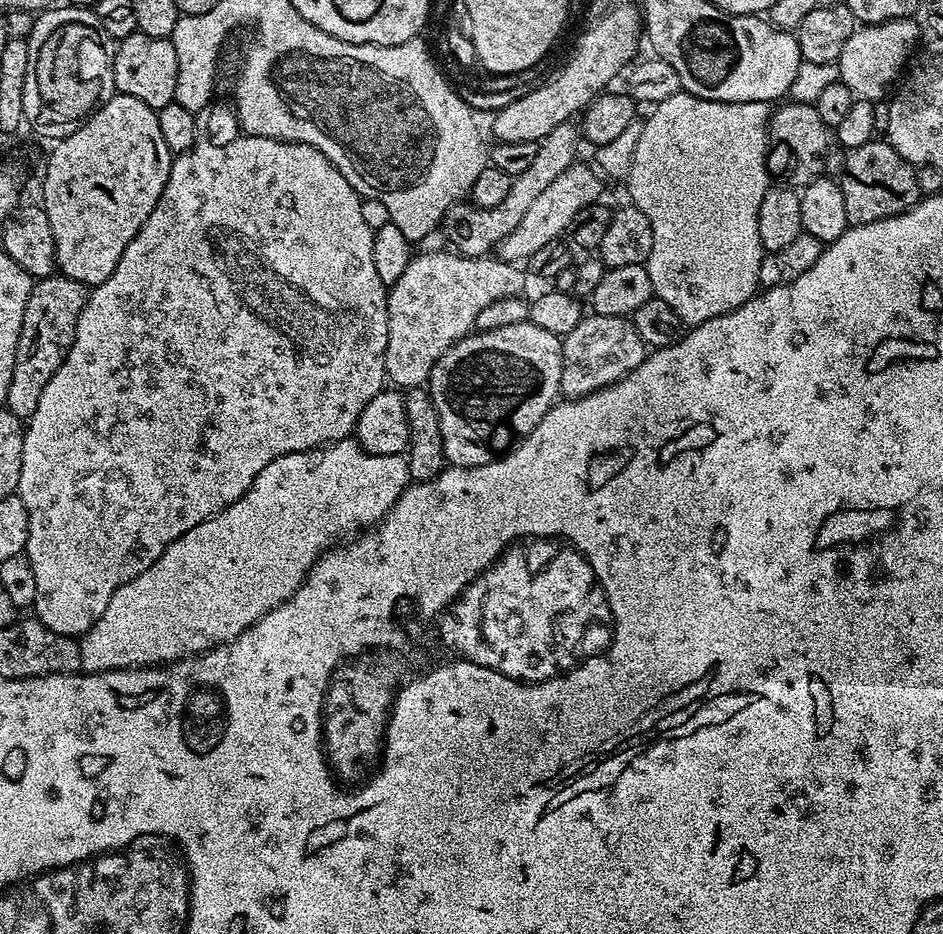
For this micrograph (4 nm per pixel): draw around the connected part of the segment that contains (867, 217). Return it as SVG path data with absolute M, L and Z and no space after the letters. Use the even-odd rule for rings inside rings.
M873 138L846 151L846 166L838 177L842 198L846 198L849 225L869 224L910 210L922 199L918 190L916 168L887 139Z

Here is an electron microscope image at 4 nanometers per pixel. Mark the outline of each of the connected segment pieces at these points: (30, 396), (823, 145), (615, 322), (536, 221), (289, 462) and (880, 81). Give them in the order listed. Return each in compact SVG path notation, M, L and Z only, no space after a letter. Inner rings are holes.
M63 274L46 276L33 283L16 347L16 361L8 391L7 411L21 418L34 414L38 406L38 398L42 398L42 390L46 390L46 382L50 382L58 366L62 366L74 342L78 314L82 314L89 295L89 289L85 285L74 282L74 278Z
M788 102L771 113L768 122L768 174L781 185L797 190L824 172L824 156L830 147L830 128L822 122L815 103Z
M588 314L563 338L560 396L587 396L598 388L617 384L644 360L646 346L631 319L626 316Z
M583 162L571 164L566 170L562 170L562 174L558 174L558 178L554 178L554 182L550 182L550 186L546 186L546 190L542 190L539 198L527 208L522 222L518 222L518 226L514 226L514 230L500 243L499 259L509 262L527 262L540 247L546 246L546 242L561 239L571 229L572 219L574 214L578 214L578 210L595 204L601 199L601 173L591 163L588 164Z
M352 438L311 452L291 452L274 458L238 502L206 518L194 530L186 530L142 574L114 590L102 618L79 637L81 669L109 672L163 666L173 660L199 656L238 638L258 618L299 590L318 557L341 539L340 532L355 533L356 524L360 530L379 524L409 483L408 461L404 456L370 454Z
M913 17L892 19L884 23L861 25L852 32L836 65L840 74L839 81L846 85L855 97L878 101L887 95L885 92L889 87L890 90L895 85L894 80L899 79L909 63L912 50L920 36L920 28L914 21Z

